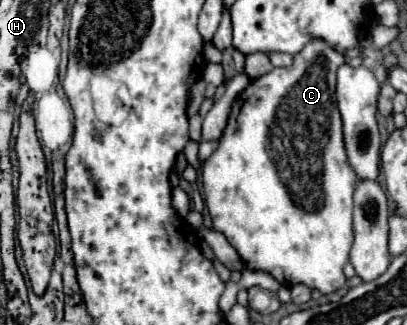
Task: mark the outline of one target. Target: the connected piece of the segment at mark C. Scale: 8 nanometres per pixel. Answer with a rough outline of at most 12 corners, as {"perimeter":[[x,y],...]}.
{"perimeter":[[312,40],[202,164],[246,268],[346,284],[356,172]]}

